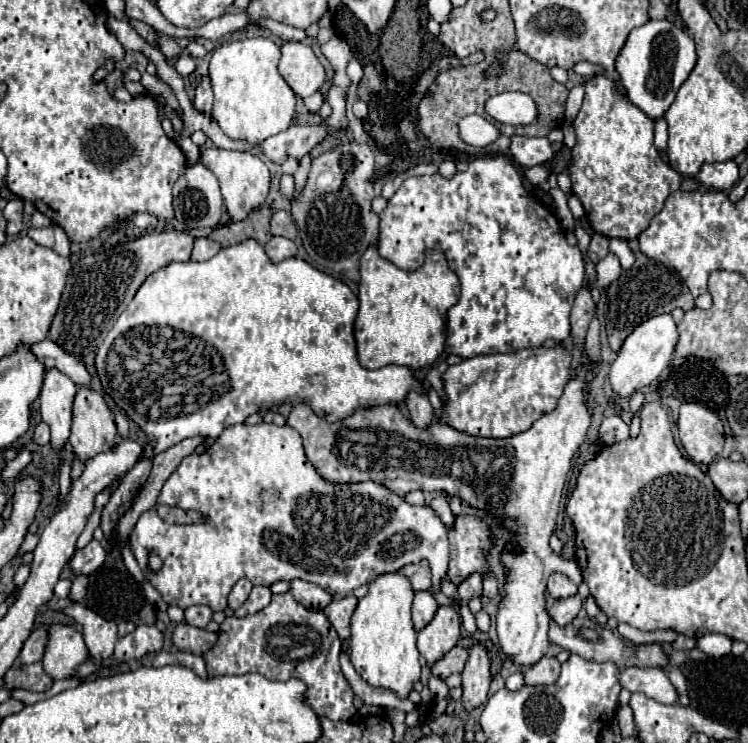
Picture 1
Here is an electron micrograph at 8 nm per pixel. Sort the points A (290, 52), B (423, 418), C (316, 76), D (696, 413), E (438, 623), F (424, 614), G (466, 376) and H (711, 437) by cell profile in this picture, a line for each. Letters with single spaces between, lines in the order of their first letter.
A C
B
D H
E
F
G

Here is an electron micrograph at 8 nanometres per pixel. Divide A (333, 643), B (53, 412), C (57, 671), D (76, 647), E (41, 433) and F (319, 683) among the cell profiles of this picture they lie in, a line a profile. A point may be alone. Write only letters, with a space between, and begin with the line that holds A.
A F
B
C D
E

